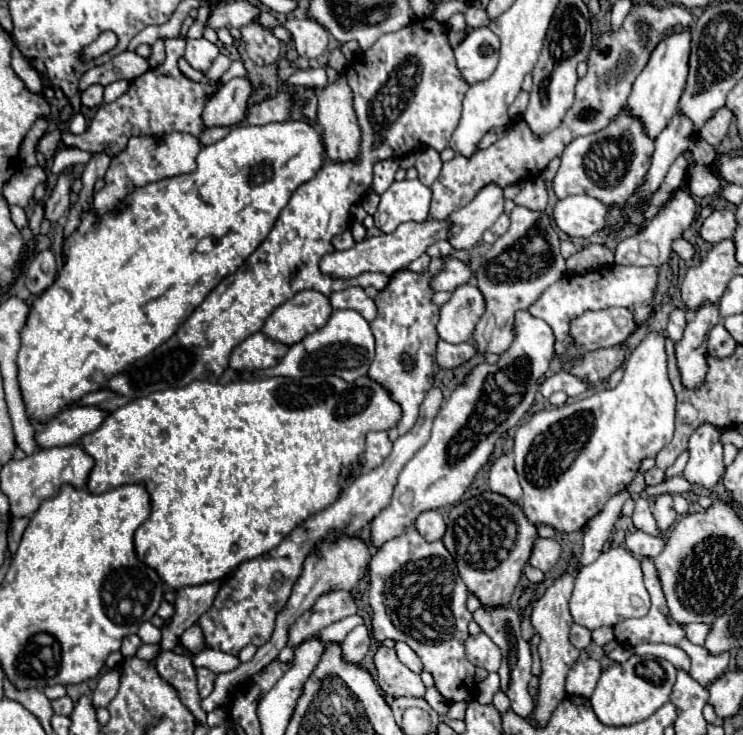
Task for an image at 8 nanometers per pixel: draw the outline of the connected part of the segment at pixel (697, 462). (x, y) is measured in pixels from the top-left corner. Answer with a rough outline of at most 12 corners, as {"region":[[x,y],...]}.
{"region":[[702,423],[684,477],[712,489],[724,475],[722,431]]}

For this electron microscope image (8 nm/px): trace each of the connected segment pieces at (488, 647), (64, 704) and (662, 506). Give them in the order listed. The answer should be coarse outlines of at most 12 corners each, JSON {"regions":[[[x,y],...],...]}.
{"regions":[[[486,633],[470,635],[466,657],[472,665],[498,671],[500,649]],[[70,697],[52,701],[56,715],[70,715],[74,703]],[[658,495],[652,515],[662,533],[676,521],[672,495]]]}

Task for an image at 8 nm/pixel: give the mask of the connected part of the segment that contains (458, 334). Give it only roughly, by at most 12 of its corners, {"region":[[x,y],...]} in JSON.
{"region":[[462,285],[442,305],[438,335],[468,341],[484,313],[476,285]]}

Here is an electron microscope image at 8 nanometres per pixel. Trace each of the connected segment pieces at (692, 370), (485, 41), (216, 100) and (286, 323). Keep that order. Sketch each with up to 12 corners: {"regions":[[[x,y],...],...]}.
{"regions":[[[704,303],[676,343],[682,383],[702,385],[706,341],[720,311]],[[488,27],[466,35],[454,49],[468,85],[494,73],[498,37]],[[236,77],[202,111],[206,129],[244,121],[252,85]],[[304,289],[272,311],[262,333],[290,347],[320,329],[328,297]]]}

